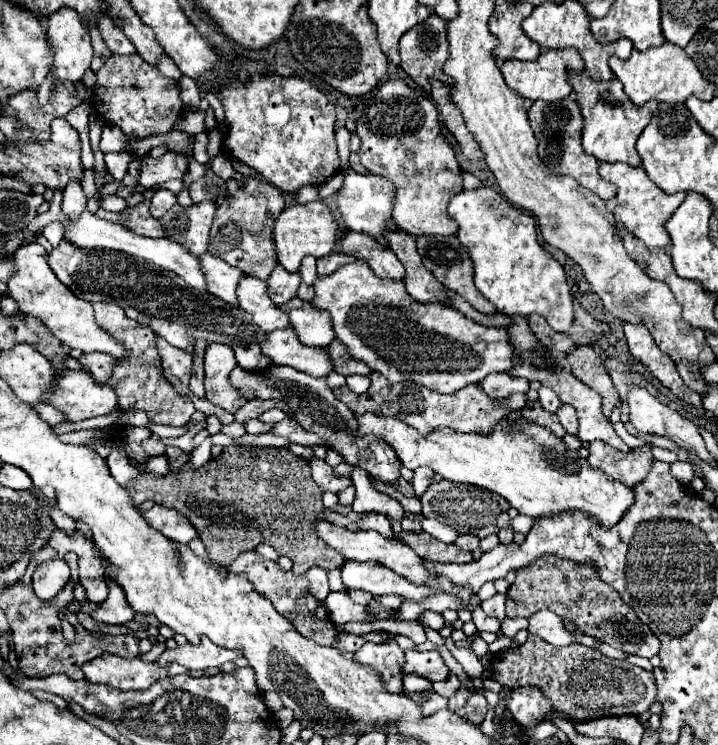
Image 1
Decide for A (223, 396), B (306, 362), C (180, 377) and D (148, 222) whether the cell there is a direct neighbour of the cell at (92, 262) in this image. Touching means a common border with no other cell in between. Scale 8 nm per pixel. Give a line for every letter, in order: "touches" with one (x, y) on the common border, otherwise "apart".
A: touches (228, 346)
B: touches (263, 352)
C: touches (173, 344)
D: apart

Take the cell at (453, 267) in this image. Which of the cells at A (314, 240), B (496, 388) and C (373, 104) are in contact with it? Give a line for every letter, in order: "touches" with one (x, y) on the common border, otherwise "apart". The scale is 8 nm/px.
A: apart
B: apart
C: touches (435, 235)

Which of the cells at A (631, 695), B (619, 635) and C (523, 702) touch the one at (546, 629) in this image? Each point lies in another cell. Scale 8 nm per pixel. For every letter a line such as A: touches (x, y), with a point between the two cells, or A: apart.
A: touches (562, 645)
B: touches (547, 609)
C: apart

